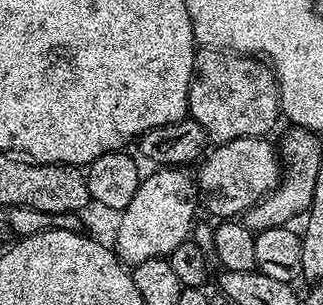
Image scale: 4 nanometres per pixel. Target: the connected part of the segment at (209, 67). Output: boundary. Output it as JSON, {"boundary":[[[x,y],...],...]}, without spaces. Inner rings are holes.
{"boundary":[[[205,49],[196,56],[193,83],[189,86],[189,114],[206,131],[214,144],[235,141],[243,137],[265,137],[276,125],[281,115],[281,98],[277,75],[268,62],[260,58],[226,51],[224,49]]]}

